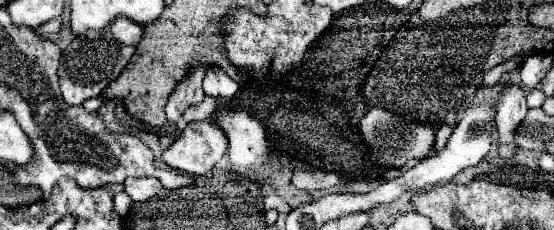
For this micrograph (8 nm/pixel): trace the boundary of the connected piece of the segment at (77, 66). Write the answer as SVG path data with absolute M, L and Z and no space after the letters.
M87 31L85 35L79 35L71 41L71 45L61 55L59 65L59 85L61 93L67 105L81 105L83 101L91 97L99 97L103 89L125 69L127 61L133 57L135 47L117 45L117 41L111 37L111 31Z

